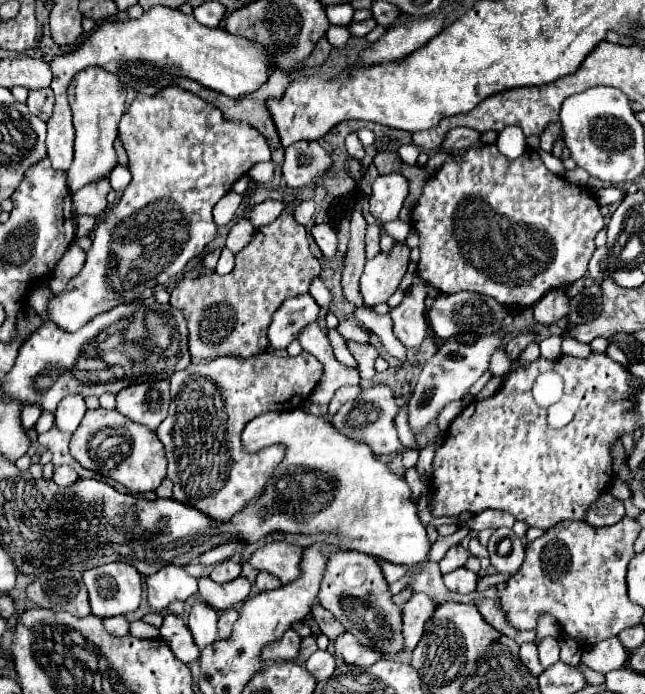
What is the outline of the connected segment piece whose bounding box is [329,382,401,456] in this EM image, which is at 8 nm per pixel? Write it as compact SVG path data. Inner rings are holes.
M373 384L371 388L361 390L357 400L345 402L341 410L329 420L335 428L339 428L343 434L351 436L357 442L365 442L375 456L389 456L397 452L397 428L395 428L395 416L399 414L399 404L395 394L387 384Z

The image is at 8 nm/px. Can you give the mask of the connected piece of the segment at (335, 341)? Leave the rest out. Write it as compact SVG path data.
M331 328L331 330L327 330L327 336L329 336L331 346L333 346L333 352L339 356L341 364L345 364L345 366L349 366L349 368L355 368L355 360L353 360L353 356L349 356L347 342L345 342L345 338L339 334L339 330L337 330L337 328Z

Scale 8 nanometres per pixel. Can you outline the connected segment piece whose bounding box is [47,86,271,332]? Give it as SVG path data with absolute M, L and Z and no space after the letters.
M165 86L153 96L139 92L119 122L119 140L127 150L133 180L117 206L95 228L93 246L87 252L83 270L49 302L47 318L67 332L83 328L93 316L113 310L117 304L135 302L145 284L155 286L155 282L167 282L163 276L173 278L189 260L203 256L217 236L217 224L211 216L213 206L231 190L235 180L247 174L255 164L271 160L269 144L255 128L223 120L213 104L207 104L193 92L177 86Z

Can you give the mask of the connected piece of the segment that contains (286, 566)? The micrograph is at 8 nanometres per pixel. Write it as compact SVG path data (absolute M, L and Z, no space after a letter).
M273 542L259 550L255 550L249 556L249 564L255 570L269 572L277 576L283 584L295 580L299 576L299 560L301 560L303 548L291 546L287 542Z

